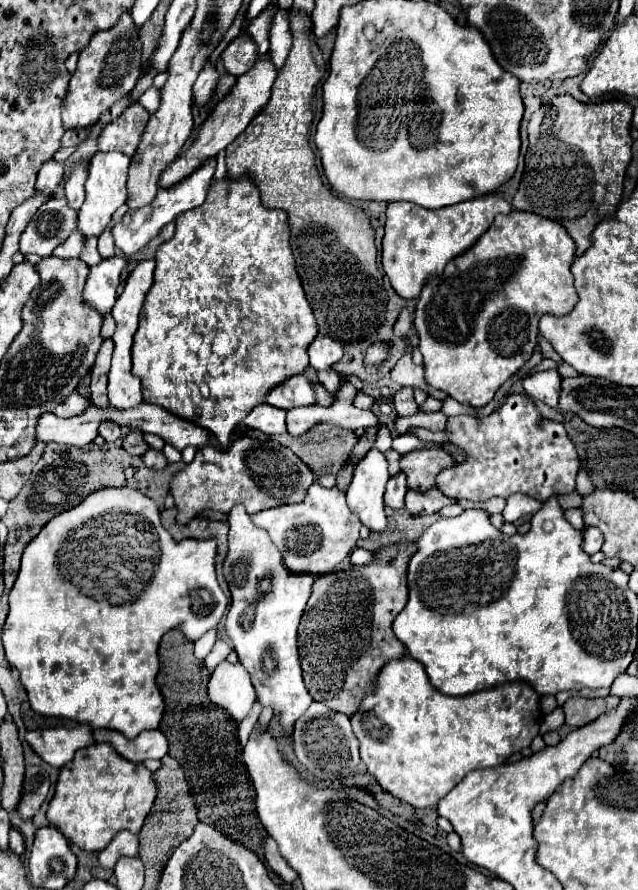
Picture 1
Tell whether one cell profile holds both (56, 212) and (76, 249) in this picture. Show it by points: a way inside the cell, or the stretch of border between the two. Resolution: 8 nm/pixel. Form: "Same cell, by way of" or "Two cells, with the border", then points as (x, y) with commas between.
Two cells, with the border (52, 255), (52, 252), (71, 233), (75, 233), (77, 229)

